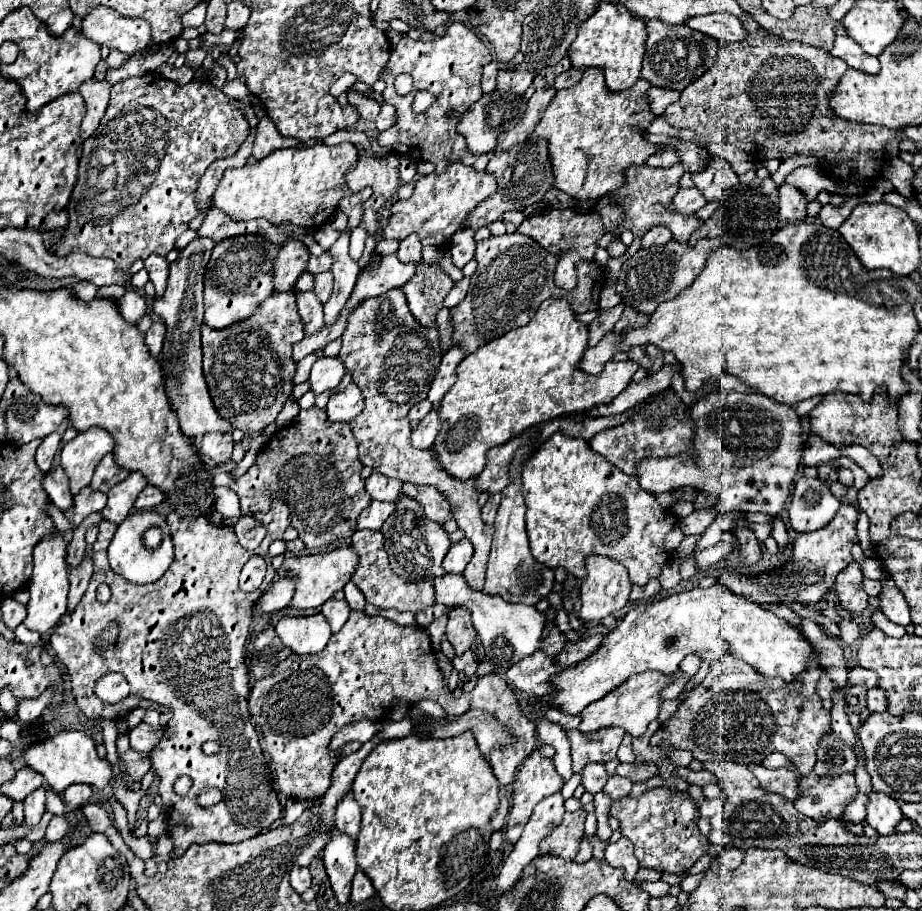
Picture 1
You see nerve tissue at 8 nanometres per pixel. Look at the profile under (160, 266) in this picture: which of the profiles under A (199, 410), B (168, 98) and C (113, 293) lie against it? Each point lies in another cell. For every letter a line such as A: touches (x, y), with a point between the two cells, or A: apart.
A: touches (166, 283)
B: touches (154, 254)
C: apart

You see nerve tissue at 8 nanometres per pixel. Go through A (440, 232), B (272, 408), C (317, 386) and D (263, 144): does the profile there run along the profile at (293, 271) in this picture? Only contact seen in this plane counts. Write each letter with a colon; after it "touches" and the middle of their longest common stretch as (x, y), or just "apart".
A: apart
B: touches (284, 291)
C: apart
D: apart

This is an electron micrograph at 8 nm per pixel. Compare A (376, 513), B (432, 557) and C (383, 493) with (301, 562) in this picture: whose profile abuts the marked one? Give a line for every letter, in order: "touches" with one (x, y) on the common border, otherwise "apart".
A: apart
B: apart
C: apart

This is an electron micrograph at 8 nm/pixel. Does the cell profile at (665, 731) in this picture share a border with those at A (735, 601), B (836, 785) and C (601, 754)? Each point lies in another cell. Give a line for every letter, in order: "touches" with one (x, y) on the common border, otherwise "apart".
A: touches (769, 676)
B: touches (805, 775)
C: apart

